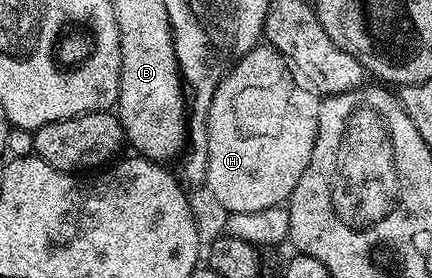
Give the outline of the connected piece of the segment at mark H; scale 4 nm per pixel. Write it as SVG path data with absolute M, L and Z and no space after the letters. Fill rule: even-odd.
M269 45L254 47L222 79L213 94L206 119L208 170L204 185L226 212L255 212L281 206L290 197L311 160L320 103L319 96L297 79L286 59Z

